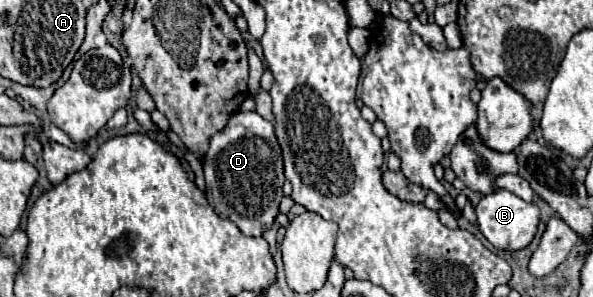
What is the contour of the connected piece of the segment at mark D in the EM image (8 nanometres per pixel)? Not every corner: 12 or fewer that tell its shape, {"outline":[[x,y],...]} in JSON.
{"outline":[[237,111],[205,155],[207,201],[243,235],[279,213],[273,123]]}

